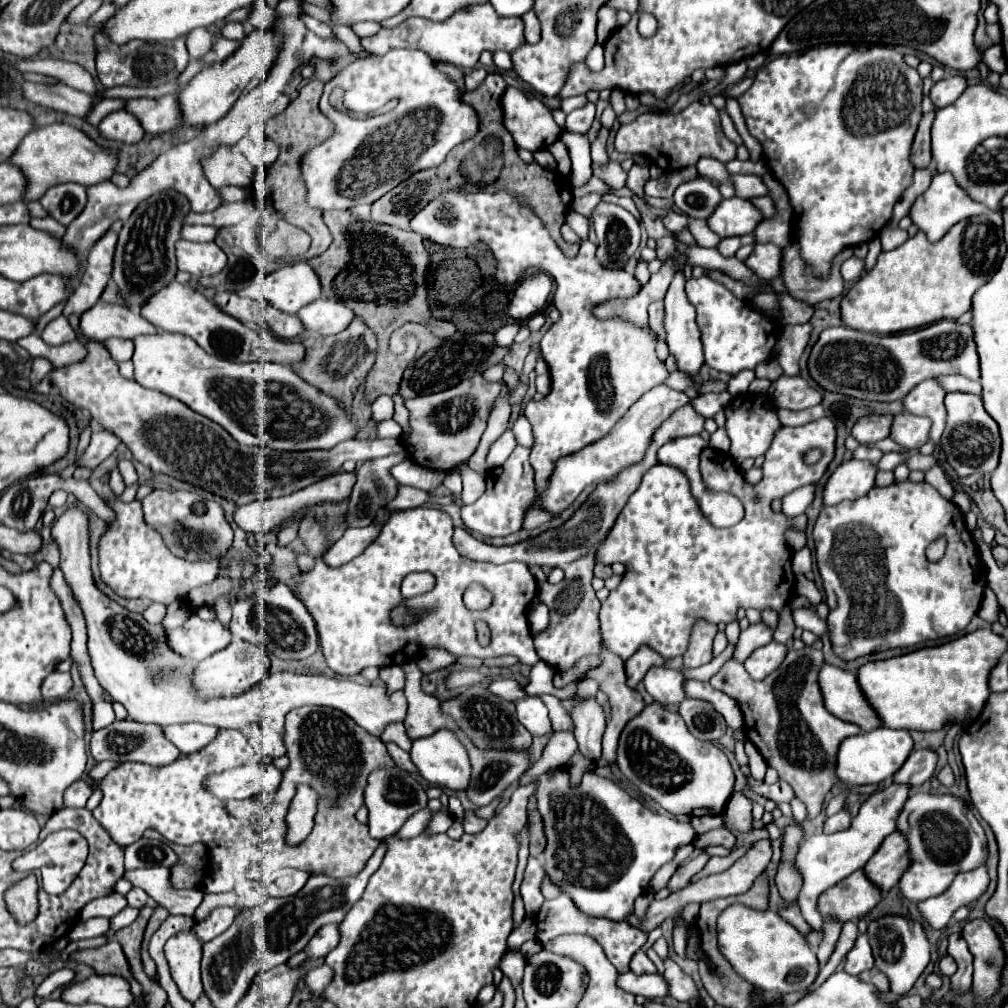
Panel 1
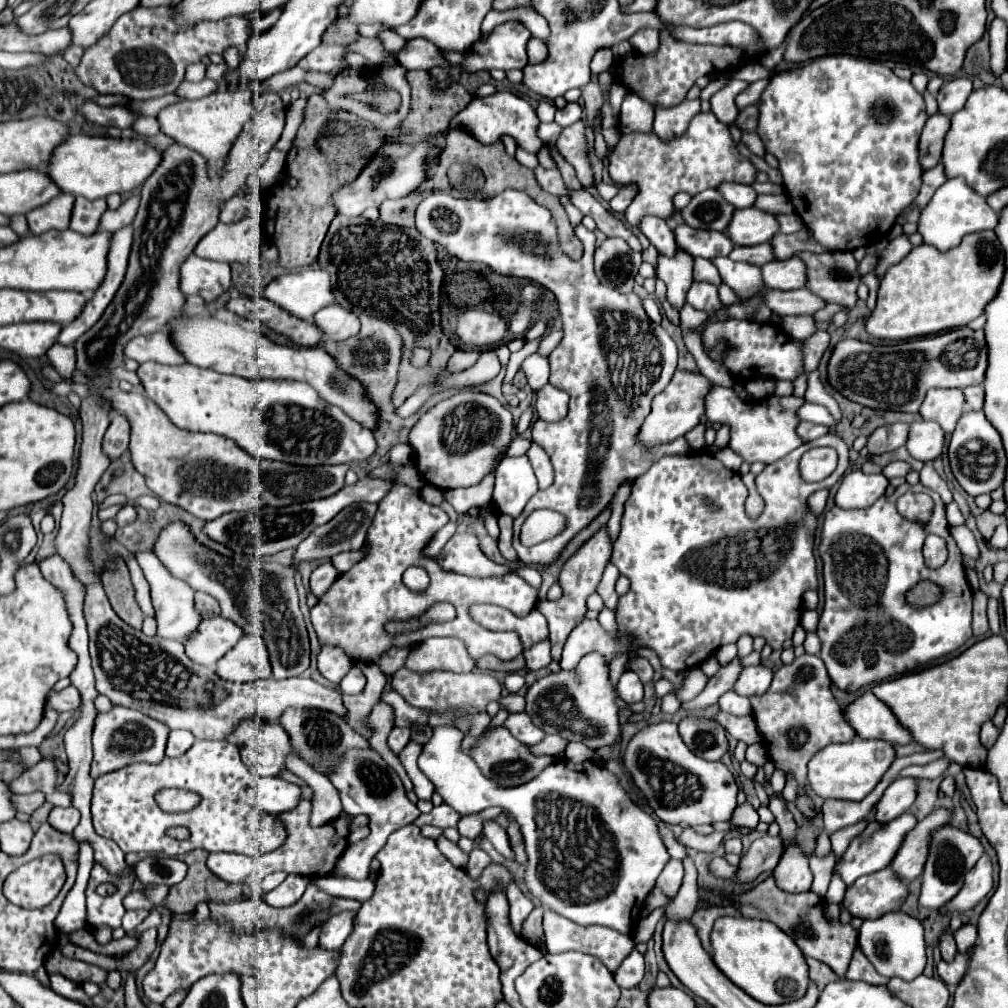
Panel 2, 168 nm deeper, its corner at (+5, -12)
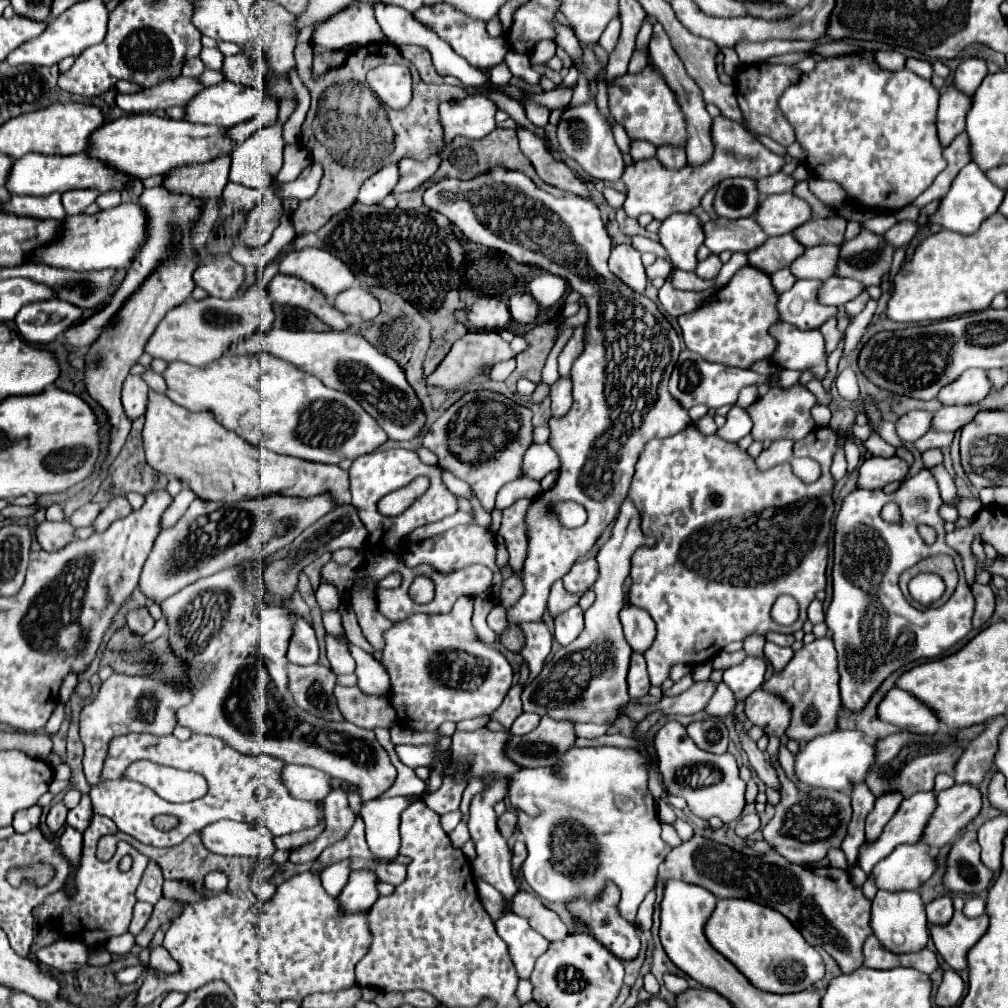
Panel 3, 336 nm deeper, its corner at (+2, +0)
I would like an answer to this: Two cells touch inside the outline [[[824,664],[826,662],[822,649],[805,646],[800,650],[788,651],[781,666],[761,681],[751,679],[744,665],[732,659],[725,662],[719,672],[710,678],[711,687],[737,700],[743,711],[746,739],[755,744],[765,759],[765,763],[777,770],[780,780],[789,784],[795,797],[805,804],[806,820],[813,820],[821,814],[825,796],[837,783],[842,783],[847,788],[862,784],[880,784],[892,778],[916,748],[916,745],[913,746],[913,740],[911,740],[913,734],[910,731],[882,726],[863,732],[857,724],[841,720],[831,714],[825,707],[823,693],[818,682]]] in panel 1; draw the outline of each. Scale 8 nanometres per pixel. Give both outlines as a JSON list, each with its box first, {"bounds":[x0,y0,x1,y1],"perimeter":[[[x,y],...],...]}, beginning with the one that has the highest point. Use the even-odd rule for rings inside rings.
[{"bounds":[710,646,863,820],"perimeter":[[[805,646],[800,650],[788,651],[781,666],[761,681],[751,679],[744,665],[732,659],[725,662],[719,672],[710,678],[711,687],[725,692],[730,698],[737,700],[743,711],[746,739],[755,744],[765,759],[765,763],[777,770],[780,780],[789,784],[795,797],[805,804],[807,807],[806,820],[813,820],[821,814],[825,796],[838,783],[835,777],[835,763],[842,740],[863,732],[857,724],[836,718],[825,707],[823,693],[818,682],[824,664],[826,662],[822,649]]]},{"bounds":[835,726,916,788],"perimeter":[[[882,726],[845,738],[839,746],[835,763],[835,777],[838,783],[848,788],[862,784],[880,784],[892,778],[916,748],[916,745],[913,746],[911,736],[913,736],[912,732],[905,729]]]}]

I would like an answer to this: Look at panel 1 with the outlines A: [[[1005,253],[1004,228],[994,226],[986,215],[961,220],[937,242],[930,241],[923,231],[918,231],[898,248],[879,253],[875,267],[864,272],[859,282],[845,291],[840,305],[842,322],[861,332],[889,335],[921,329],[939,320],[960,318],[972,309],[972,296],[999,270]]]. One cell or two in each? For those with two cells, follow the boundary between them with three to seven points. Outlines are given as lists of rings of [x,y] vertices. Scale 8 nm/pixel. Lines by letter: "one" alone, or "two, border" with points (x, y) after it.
A: one

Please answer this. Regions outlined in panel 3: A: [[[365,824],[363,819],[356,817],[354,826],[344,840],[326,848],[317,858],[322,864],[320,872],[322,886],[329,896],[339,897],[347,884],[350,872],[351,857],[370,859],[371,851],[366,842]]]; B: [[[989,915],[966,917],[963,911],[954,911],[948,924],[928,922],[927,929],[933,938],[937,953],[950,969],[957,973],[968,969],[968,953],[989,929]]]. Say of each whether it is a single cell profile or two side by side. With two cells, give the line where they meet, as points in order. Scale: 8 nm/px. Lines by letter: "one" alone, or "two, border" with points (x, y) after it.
A: two, border (349, 859), (345, 858), (332, 862), (322, 869)
B: one

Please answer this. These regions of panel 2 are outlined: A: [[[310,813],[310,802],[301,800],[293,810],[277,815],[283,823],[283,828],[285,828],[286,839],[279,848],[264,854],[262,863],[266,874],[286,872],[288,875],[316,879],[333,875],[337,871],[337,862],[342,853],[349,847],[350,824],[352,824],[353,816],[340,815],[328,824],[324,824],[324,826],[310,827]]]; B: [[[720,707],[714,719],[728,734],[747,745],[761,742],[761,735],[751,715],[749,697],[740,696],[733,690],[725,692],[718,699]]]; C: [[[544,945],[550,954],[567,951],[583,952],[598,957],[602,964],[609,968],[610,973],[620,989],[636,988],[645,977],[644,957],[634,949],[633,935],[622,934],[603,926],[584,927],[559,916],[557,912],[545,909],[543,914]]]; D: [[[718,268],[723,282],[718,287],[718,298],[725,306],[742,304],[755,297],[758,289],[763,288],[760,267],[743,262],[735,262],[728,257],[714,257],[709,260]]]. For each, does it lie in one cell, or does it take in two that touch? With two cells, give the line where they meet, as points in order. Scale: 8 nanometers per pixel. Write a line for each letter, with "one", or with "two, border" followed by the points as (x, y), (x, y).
A: one
B: two, border (720, 711), (723, 710), (738, 716), (750, 715)
C: two, border (633, 948), (623, 961), (613, 974)
D: two, border (723, 280), (739, 296), (746, 299)

